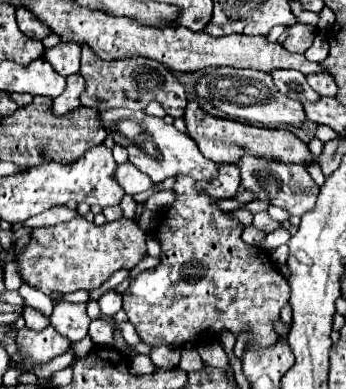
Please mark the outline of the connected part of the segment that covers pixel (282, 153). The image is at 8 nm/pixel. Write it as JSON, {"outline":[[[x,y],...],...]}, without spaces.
{"outline":[[[189,101],[186,106],[185,123],[187,135],[197,143],[199,151],[215,163],[237,165],[243,155],[263,157],[263,159],[281,161],[281,163],[297,163],[303,167],[309,167],[315,161],[307,143],[295,137],[289,129],[269,129],[269,127],[255,127],[255,125],[231,121],[231,119],[219,119],[219,117],[205,113],[194,101]]]}

